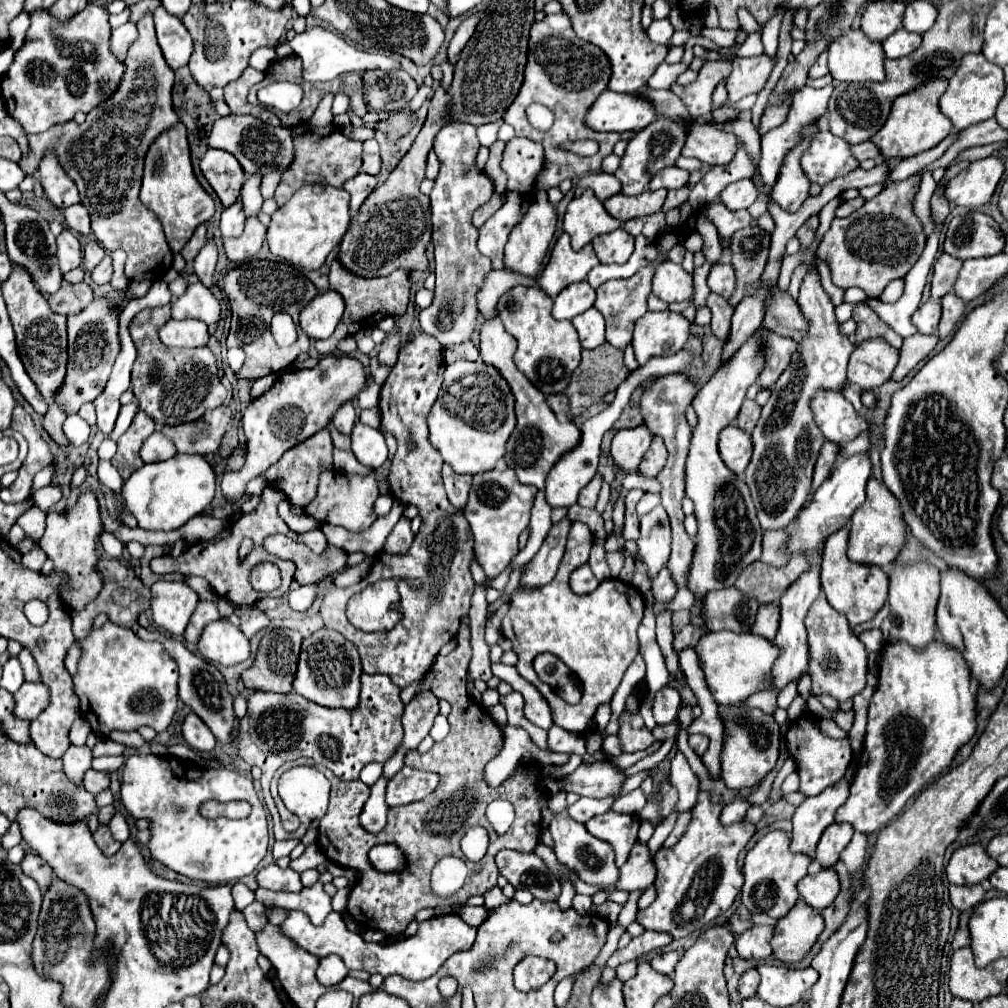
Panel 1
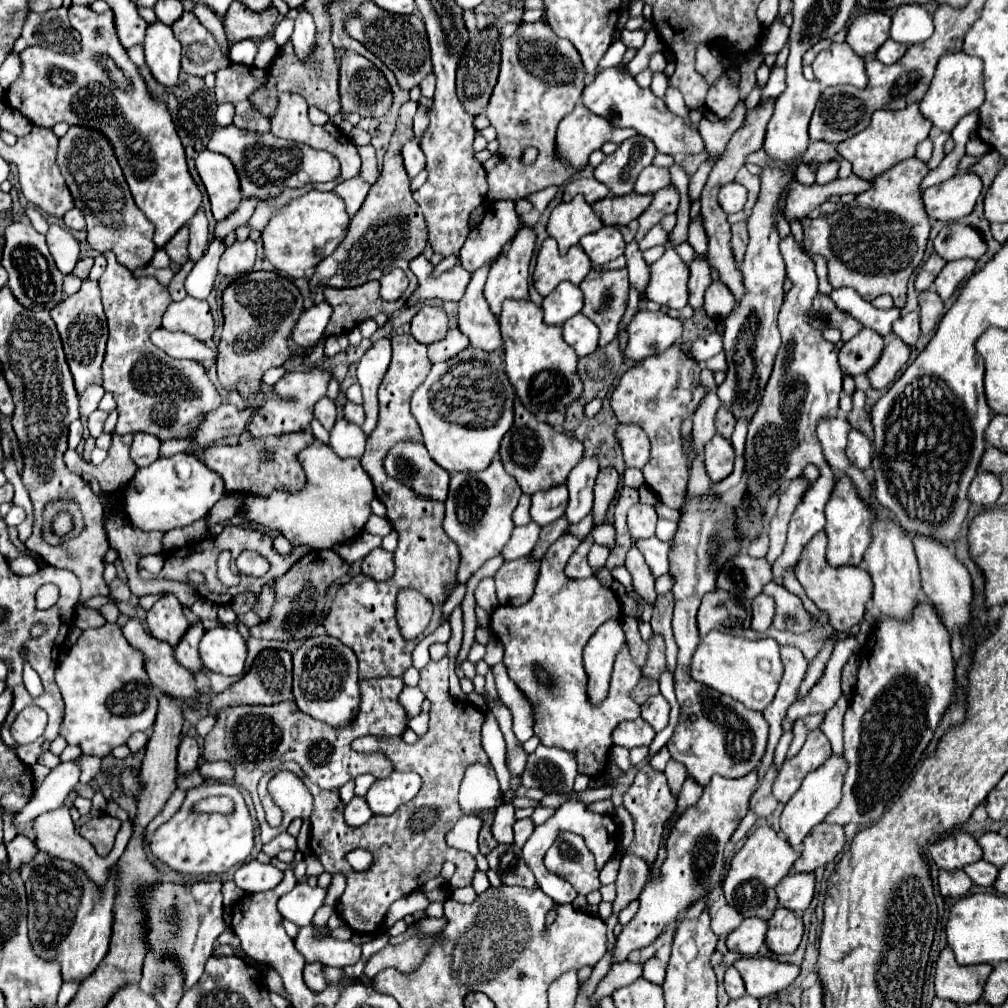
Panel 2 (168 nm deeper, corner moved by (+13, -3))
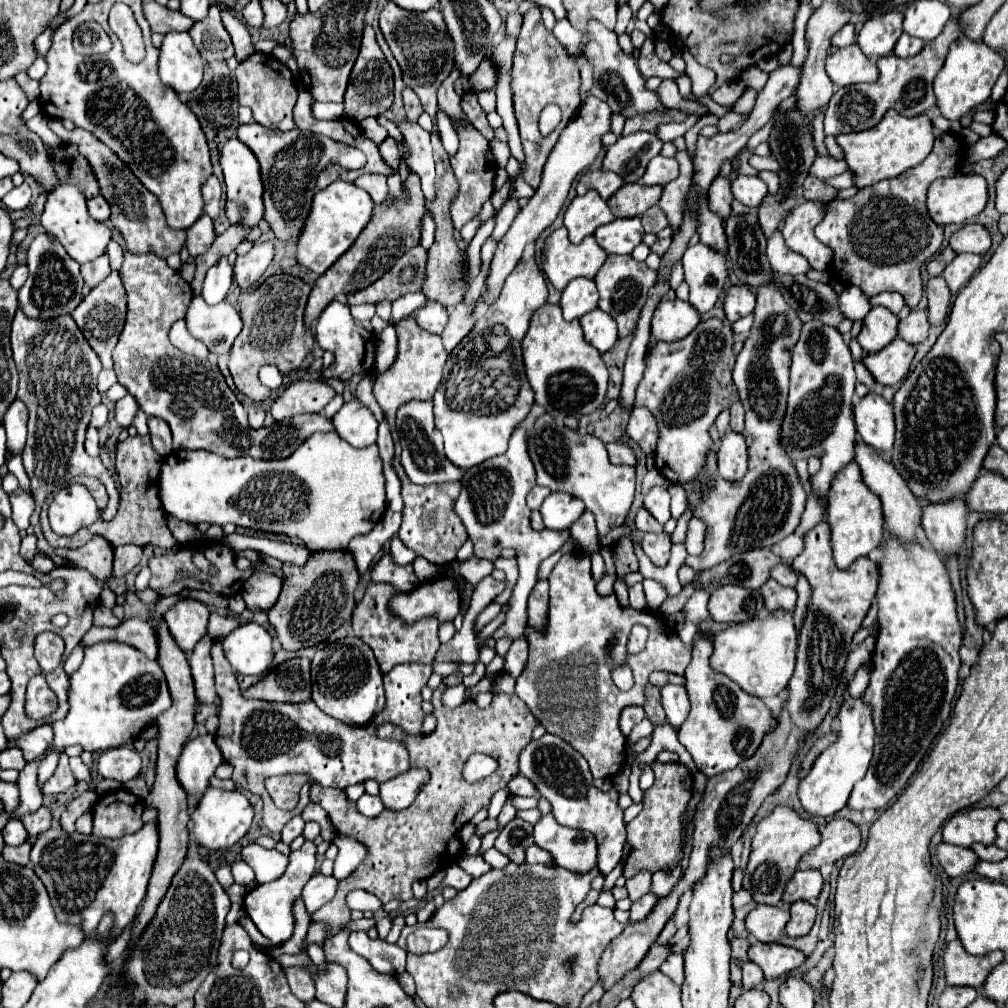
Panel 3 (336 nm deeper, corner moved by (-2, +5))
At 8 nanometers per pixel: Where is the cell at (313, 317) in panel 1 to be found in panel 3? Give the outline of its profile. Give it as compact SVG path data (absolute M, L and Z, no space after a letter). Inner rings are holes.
M333 300L319 316L317 326L315 326L315 338L317 344L323 350L331 350L335 352L335 360L333 364L323 370L323 378L339 378L339 380L349 380L353 374L361 374L371 370L373 366L373 342L369 342L369 356L365 356L365 338L363 338L363 328L353 320L353 316L349 314L349 306L341 304L337 300ZM373 354L373 356L371 356Z

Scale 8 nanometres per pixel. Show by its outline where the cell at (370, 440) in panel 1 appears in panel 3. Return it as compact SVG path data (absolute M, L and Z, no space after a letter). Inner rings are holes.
M351 400L343 404L343 408L333 416L333 426L355 448L365 448L375 444L377 436L377 420L371 410L365 408L359 400Z

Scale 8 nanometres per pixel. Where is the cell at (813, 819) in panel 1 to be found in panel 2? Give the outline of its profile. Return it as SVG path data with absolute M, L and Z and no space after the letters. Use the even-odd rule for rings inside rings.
M832 754L820 768L812 770L804 780L800 790L788 800L788 804L784 806L784 812L780 816L780 826L782 832L786 834L786 840L796 842L796 848L802 844L802 840L808 836L808 832L824 822L826 814L832 812L840 800L842 800L842 784L844 784L844 772L848 770L848 762L844 762L844 756Z

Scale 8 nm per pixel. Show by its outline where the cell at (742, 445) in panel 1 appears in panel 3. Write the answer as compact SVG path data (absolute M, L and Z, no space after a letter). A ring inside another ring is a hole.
M729 430L719 444L719 476L723 480L739 480L747 472L747 446L745 438Z

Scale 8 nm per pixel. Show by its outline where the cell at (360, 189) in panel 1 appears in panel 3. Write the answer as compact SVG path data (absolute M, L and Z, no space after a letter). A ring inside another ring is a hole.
M365 174L355 180L359 188L363 188L375 204L381 204L389 194L387 194L387 178L383 174Z

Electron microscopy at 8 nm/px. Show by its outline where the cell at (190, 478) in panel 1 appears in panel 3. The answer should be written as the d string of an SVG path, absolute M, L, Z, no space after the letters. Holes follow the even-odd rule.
M335 430L327 432L327 434L313 434L311 438L307 438L287 460L251 460L251 458L221 458L215 456L207 450L175 450L171 452L171 456L167 456L161 464L161 474L159 474L159 500L163 510L169 516L175 516L177 520L189 522L189 524L199 524L199 522L209 522L209 524L227 524L233 522L237 526L245 526L245 528L253 528L253 530L265 530L265 532L277 532L277 534L287 534L295 540L299 540L301 544L305 544L309 550L317 552L317 550L345 550L349 540L359 536L359 534L367 534L371 532L371 528L381 520L387 502L385 502L385 476L383 476L383 462L379 464L379 452L373 446L367 448L353 448L351 444L347 444Z

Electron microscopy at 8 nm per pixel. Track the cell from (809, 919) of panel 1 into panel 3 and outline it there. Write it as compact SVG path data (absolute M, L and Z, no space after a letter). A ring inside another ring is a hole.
M795 902L791 904L791 920L785 926L785 932L791 938L799 938L799 936L807 936L815 924L815 916L817 910L813 904L809 902Z

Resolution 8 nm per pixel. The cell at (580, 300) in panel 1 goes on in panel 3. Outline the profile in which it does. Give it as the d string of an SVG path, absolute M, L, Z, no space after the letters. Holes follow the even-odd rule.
M589 278L571 280L563 290L563 298L561 298L563 318L565 320L581 318L583 314L597 308L597 300L599 300L599 292L593 280Z

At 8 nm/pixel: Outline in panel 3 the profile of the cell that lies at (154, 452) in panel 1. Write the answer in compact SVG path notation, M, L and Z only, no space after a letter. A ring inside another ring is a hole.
M149 420L149 434L151 434L151 444L159 456L169 456L173 452L171 444L171 430L163 420Z

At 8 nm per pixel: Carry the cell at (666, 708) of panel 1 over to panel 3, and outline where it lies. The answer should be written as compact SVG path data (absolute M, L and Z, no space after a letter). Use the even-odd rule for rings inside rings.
M667 684L661 688L661 704L667 714L667 722L673 728L679 728L689 712L689 698L683 686Z

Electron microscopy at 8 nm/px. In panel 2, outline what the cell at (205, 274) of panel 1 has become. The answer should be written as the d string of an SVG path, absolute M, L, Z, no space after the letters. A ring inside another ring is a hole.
M200 208L192 220L190 220L190 258L192 260L200 260L200 256L204 256L206 248L208 248L208 220L204 214L204 208Z

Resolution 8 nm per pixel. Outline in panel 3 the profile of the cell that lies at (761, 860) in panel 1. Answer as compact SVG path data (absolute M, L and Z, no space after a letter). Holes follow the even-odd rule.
M777 806L767 818L763 818L757 824L757 832L753 836L751 844L751 856L749 864L745 868L743 876L743 888L751 892L753 900L757 904L771 904L777 906L781 902L781 896L785 892L787 882L797 870L797 864L805 852L815 848L819 844L821 836L817 832L817 826L811 820L803 820L787 806Z

